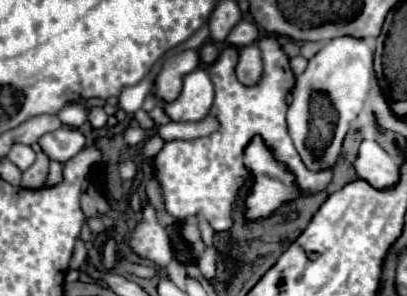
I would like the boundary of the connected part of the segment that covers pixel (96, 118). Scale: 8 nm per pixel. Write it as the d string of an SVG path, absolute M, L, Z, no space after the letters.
M94 107L94 109L88 113L88 121L90 121L92 127L96 127L96 129L104 127L104 125L106 125L106 119L108 119L108 115L106 115L106 111L104 111L102 107Z

